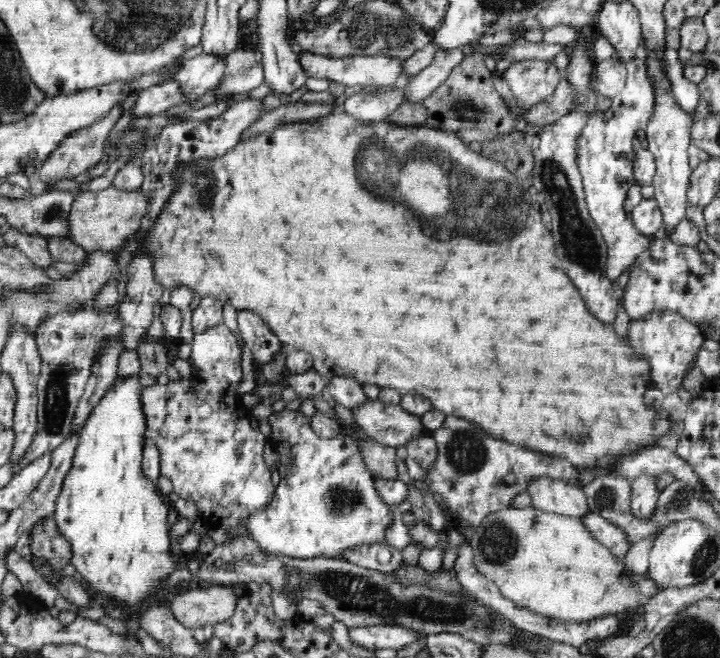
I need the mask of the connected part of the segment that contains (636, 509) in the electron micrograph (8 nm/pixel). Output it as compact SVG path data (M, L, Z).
M654 477L636 478L631 488L631 513L637 520L650 520L656 514L660 490Z

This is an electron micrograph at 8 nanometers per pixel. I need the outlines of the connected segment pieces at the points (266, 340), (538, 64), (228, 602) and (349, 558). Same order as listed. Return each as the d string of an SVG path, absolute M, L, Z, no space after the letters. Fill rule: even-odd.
M250 309L237 310L238 330L245 346L252 352L253 360L267 364L283 347L278 335L262 320L258 313Z
M535 59L514 62L504 72L503 78L522 112L546 100L560 82L560 74L553 61Z
M203 585L176 596L170 609L176 619L188 628L214 626L234 614L241 597L229 585Z
M380 541L374 544L360 544L340 552L341 560L367 569L390 573L404 561L398 548Z

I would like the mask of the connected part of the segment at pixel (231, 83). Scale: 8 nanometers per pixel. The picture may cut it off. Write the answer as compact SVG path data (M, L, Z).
M258 62L239 72L226 72L220 79L220 85L214 90L215 100L232 98L235 94L248 94L263 83L262 64Z

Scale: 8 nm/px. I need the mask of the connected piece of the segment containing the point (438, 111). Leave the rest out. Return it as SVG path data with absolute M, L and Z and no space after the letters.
M469 45L463 48L462 62L454 66L450 76L422 102L427 110L428 128L452 132L467 145L474 141L481 143L516 130L516 120L506 101L496 91L492 72L483 59L484 53L476 51L476 48Z

